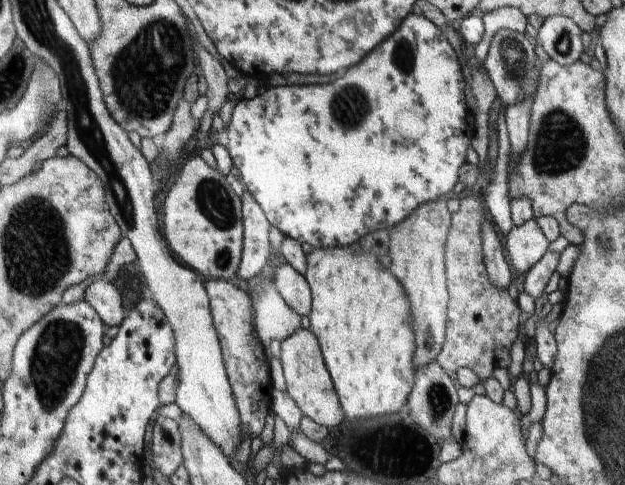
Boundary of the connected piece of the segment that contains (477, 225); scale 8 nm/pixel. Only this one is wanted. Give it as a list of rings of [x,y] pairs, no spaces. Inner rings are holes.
[[[476,197],[460,200],[460,209],[451,215],[447,244],[445,244],[446,286],[449,293],[445,342],[436,361],[455,381],[460,402],[468,405],[475,395],[485,395],[486,380],[493,378],[496,367],[495,350],[511,350],[519,336],[519,316],[522,310],[511,298],[507,290],[495,288],[489,280],[485,268],[482,249],[481,224],[485,222],[483,204]],[[465,366],[479,378],[479,383],[471,388],[464,388],[456,382],[457,370]]]

